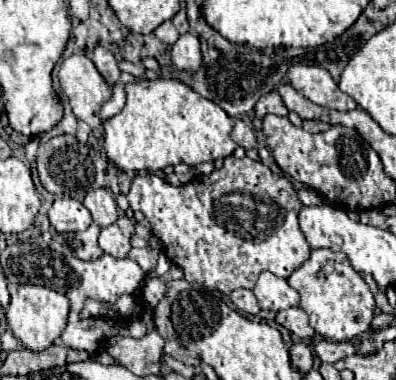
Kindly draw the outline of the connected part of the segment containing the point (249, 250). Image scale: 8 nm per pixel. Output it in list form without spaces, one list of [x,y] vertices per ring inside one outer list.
[[[228,156],[220,170],[208,176],[196,176],[188,184],[172,186],[156,174],[136,176],[132,188],[126,194],[130,208],[142,212],[154,228],[154,234],[162,242],[166,256],[184,272],[190,284],[200,284],[208,290],[230,294],[238,288],[252,290],[260,272],[270,270],[280,278],[288,278],[308,256],[310,246],[298,226],[298,210],[302,206],[294,186],[282,174],[274,174],[258,160]]]

